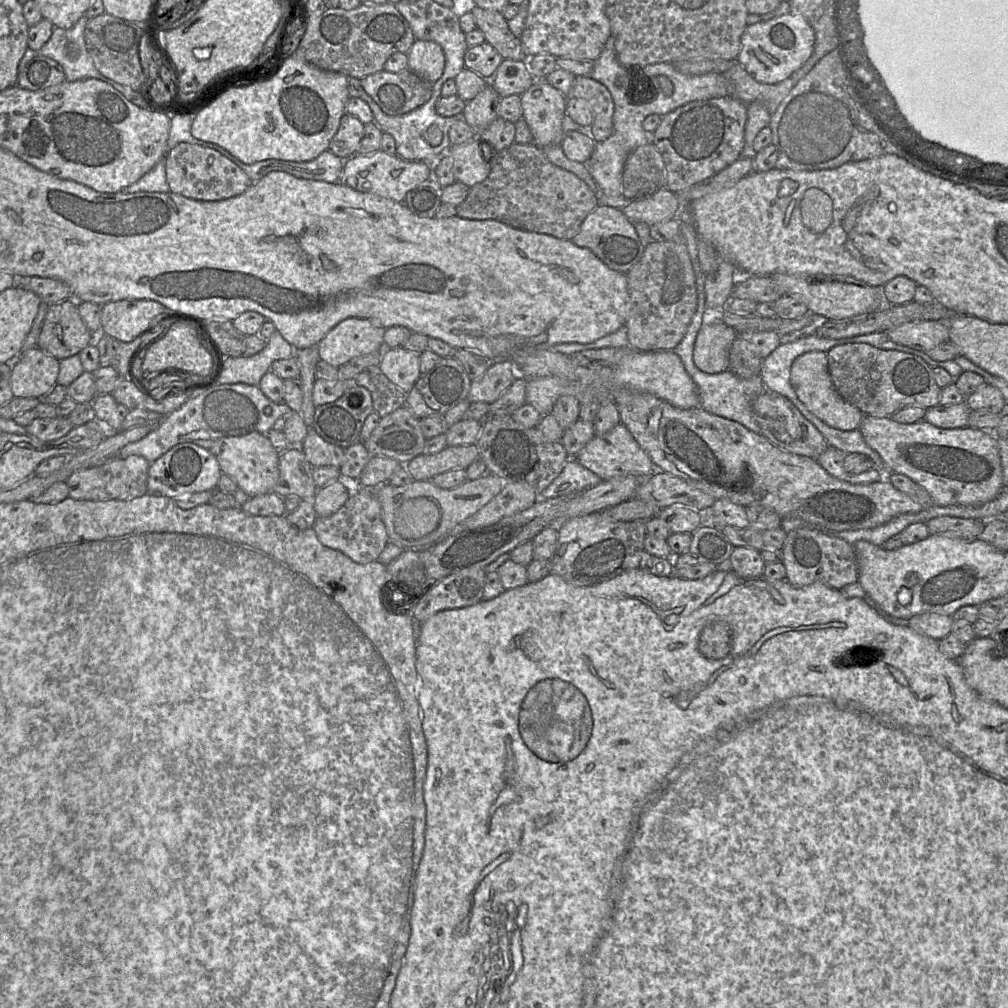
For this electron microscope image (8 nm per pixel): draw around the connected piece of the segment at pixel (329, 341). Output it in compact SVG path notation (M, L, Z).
M347 318L334 326L318 343L321 360L339 368L347 362L379 350L384 344L385 328L375 326L369 319Z

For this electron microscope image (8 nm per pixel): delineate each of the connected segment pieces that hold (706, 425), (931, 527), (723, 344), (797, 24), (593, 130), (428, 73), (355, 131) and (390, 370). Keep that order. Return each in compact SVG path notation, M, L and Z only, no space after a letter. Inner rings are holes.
M626 388L614 389L613 400L617 406L621 423L626 426L626 428L631 432L639 446L648 454L655 468L658 469L657 471L663 471L665 473L670 473L672 475L683 478L698 489L712 495L716 500L728 499L731 502L743 507L747 507L750 505L764 506L776 512L782 519L785 517L801 518L807 525L815 527L822 531L844 531L874 528L890 521L892 518L900 514L915 513L923 509L923 507L919 503L915 502L909 496L896 489L887 478L870 484L851 484L846 481L839 480L831 476L816 460L810 457L785 452L772 444L762 434L750 431L736 421L709 413L701 407L679 409L672 406L668 402L655 397L654 395L636 392Z
M939 516L926 522L930 535L942 535L948 538L972 542L983 532L986 521L972 518Z
M724 322L702 324L694 344L694 364L708 374L728 370L730 348L737 337L738 333Z
M783 15L746 27L741 36L741 50L737 62L756 81L775 84L789 78L811 56L815 34L809 22L801 15Z
M575 76L570 96L582 98L591 106L593 122L588 129L596 142L603 142L613 133L614 102L609 90L590 76Z
M415 40L408 55L408 69L429 83L435 83L445 69L441 46L427 40Z
M345 113L328 150L339 158L347 160L357 153L363 135L364 124L358 118Z
M402 347L387 350L379 366L384 375L405 394L421 376L419 355Z

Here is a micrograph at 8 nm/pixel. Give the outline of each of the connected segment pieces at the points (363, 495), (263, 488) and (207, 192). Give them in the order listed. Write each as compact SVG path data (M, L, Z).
M361 487L338 511L328 517L318 517L313 526L324 546L344 553L357 563L376 561L389 542L382 520L381 505L372 492L374 489Z
M251 432L240 437L221 438L209 451L217 458L221 471L232 477L238 488L250 497L273 492L279 479L279 454L266 434Z
M186 142L178 143L165 156L166 179L170 191L204 201L228 199L245 192L252 181L234 162L218 151Z

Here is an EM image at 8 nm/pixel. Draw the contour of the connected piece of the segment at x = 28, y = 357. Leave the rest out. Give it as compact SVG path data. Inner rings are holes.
M32 347L12 362L11 390L14 397L42 399L57 384L59 360Z

